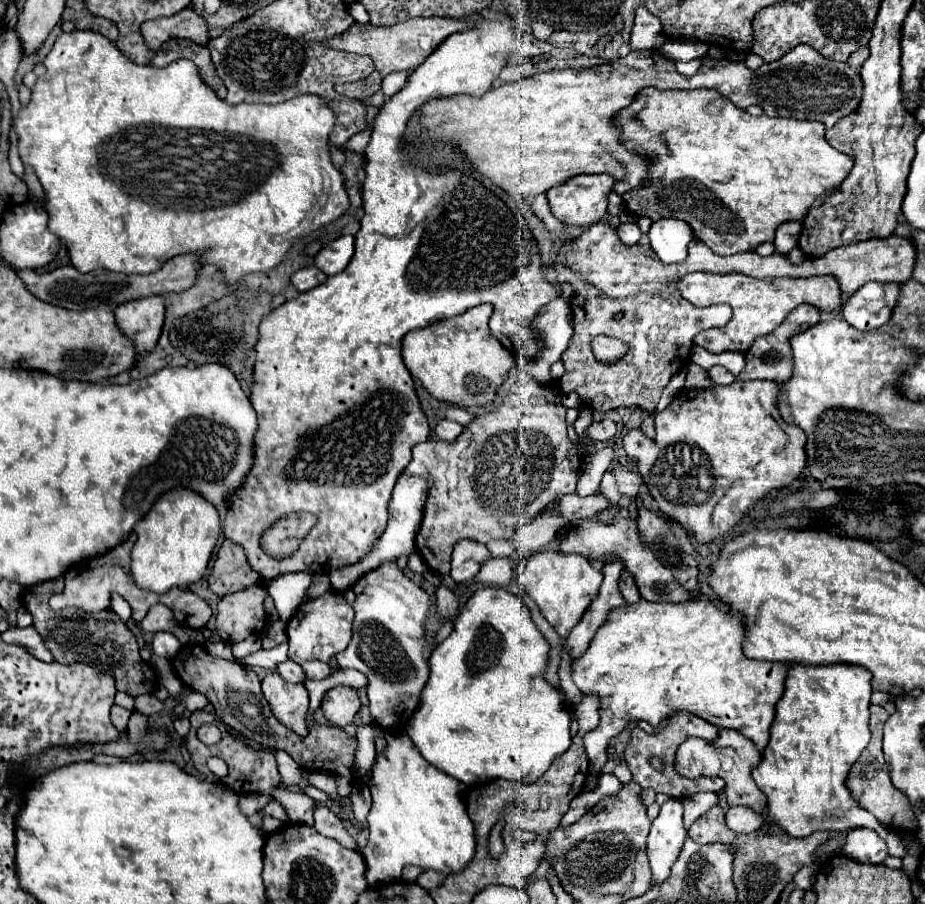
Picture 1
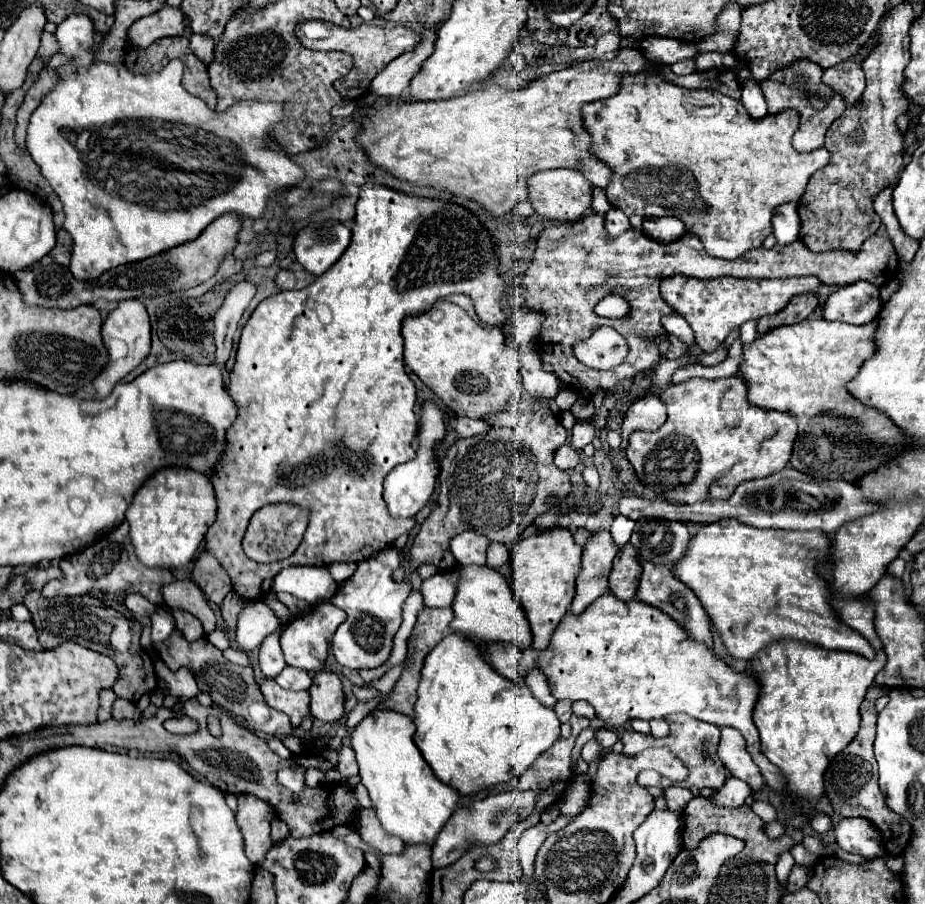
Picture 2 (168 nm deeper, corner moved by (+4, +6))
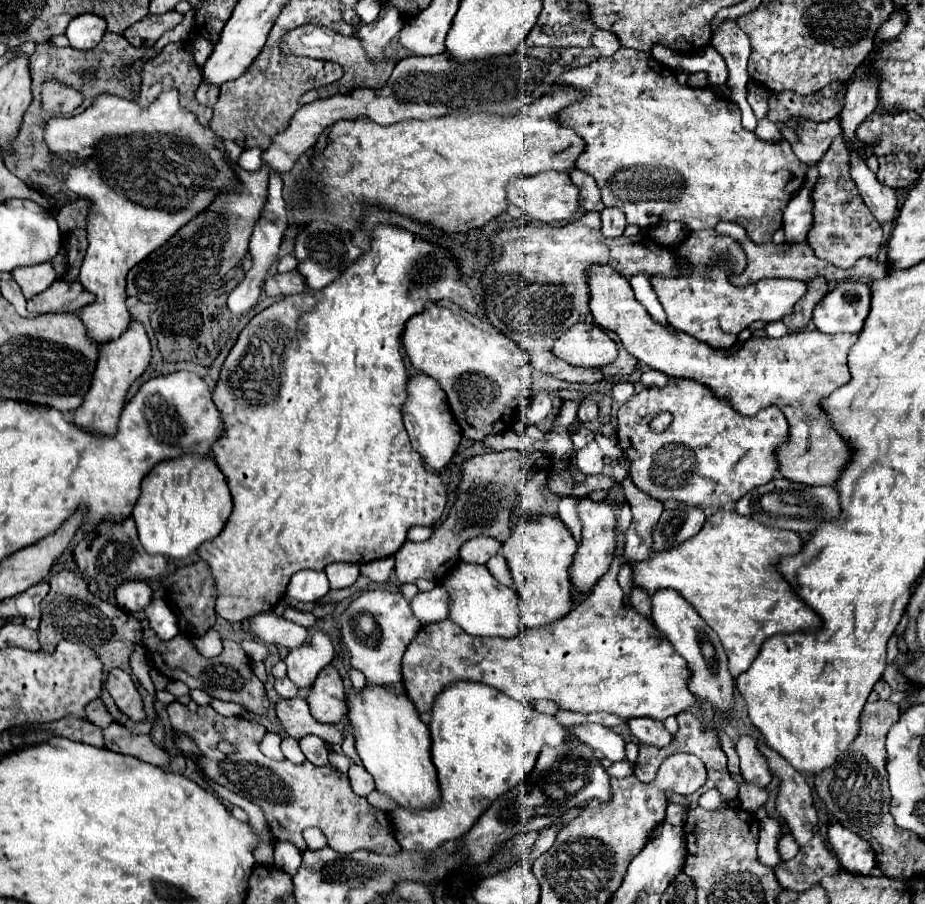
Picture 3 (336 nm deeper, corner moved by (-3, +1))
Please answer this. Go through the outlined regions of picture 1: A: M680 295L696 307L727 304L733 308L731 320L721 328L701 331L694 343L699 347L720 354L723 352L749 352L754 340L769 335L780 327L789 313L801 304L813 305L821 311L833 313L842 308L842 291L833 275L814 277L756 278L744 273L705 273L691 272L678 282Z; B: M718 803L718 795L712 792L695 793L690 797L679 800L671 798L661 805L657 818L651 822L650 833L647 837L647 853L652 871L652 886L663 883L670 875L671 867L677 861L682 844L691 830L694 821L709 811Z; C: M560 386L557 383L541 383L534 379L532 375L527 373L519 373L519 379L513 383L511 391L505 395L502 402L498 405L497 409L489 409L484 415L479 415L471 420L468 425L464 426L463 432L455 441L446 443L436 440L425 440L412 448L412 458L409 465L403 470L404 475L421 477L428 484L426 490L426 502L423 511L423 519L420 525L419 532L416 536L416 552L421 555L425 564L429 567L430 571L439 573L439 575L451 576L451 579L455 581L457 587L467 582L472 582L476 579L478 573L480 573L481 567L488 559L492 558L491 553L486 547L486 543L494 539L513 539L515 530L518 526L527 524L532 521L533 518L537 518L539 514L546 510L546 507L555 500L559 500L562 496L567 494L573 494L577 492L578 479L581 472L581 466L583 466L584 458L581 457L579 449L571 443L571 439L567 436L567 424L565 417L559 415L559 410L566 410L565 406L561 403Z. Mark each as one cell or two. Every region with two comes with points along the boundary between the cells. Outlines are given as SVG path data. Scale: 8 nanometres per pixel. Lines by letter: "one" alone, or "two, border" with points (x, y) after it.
A: one
B: two, border (682, 800), (683, 811), (681, 817), (683, 827), (687, 830)
C: two, border (485, 544), (470, 538), (458, 541), (453, 546), (451, 552), (449, 573)

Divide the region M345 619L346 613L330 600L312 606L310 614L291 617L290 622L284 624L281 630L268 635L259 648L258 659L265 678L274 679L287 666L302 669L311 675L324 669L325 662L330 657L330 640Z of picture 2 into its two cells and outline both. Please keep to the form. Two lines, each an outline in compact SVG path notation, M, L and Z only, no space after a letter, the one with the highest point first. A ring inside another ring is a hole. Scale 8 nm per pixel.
M330 600L312 606L310 614L291 617L290 622L282 626L279 638L286 665L295 669L302 669L311 675L324 669L325 662L330 657L330 640L332 640L337 627L345 619L346 613L333 605Z
M280 630L268 635L259 648L259 664L265 678L274 679L287 667L279 644Z

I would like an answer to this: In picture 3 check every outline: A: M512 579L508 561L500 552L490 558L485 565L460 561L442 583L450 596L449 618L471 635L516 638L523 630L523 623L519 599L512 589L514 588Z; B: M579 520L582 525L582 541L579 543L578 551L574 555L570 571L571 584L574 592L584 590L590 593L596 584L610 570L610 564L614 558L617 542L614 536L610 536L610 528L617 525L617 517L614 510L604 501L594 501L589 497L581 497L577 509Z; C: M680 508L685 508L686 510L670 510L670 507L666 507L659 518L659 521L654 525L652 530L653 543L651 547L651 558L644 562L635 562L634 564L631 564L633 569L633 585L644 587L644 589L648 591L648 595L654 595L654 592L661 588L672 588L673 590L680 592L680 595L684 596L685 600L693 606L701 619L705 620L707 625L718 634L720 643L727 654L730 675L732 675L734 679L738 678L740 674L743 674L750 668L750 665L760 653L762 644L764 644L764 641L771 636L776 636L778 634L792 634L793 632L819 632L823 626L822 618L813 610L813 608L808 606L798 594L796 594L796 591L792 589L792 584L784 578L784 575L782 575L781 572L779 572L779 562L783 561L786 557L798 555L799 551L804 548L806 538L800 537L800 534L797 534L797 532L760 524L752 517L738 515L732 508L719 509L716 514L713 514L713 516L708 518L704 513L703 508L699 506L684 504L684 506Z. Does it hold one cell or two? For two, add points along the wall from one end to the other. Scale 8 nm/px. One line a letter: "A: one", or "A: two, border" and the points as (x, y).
A: two, border (484, 565), (501, 583), (511, 588)
B: one
C: two, border (707, 518), (699, 531), (686, 541), (665, 551), (651, 553)

